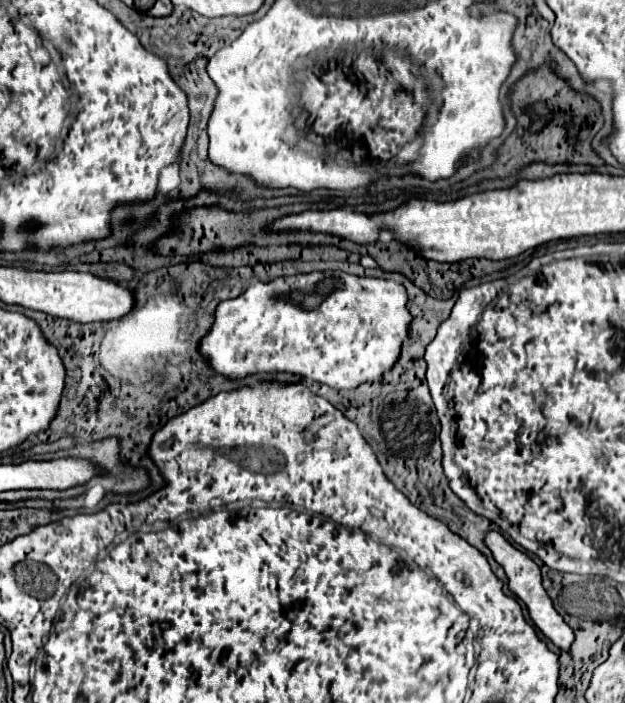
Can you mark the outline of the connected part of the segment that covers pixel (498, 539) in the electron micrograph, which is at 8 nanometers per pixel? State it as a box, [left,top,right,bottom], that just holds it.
[485,532,573,650]

